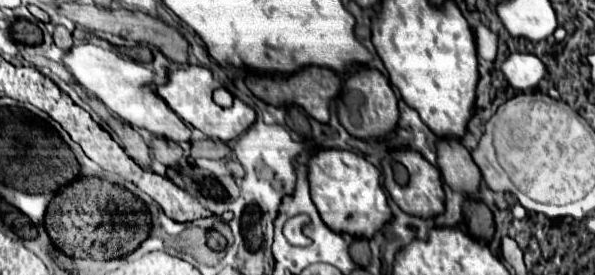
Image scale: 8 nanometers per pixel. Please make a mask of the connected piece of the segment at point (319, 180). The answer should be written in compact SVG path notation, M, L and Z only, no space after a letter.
M336 149L316 151L308 163L308 179L314 205L332 231L372 239L386 223L392 223L392 211L380 183L380 171L362 155Z

